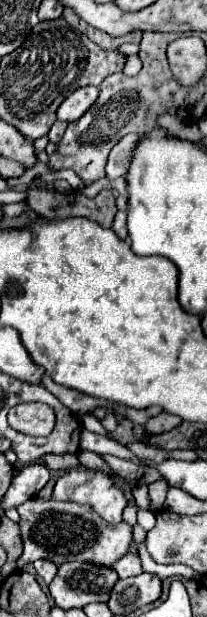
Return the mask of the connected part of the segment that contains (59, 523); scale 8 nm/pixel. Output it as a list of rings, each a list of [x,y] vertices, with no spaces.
[[[32,498],[18,506],[18,514],[20,514],[18,522],[20,536],[24,542],[24,554],[18,560],[18,568],[38,558],[50,560],[58,566],[70,560],[112,566],[128,552],[132,544],[132,526],[128,526],[126,522],[120,522],[118,526],[104,524],[104,520],[90,506],[80,506],[74,502],[56,502],[56,500],[42,502],[38,498]]]

